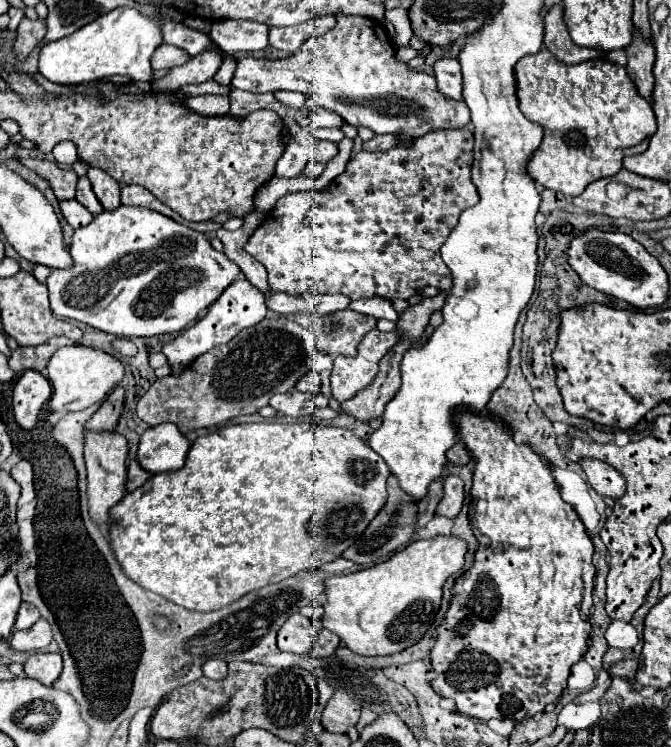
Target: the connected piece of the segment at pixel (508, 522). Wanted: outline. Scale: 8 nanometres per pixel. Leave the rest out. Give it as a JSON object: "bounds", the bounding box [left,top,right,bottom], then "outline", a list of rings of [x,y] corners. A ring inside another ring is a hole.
{"bounds":[430,407,596,721],"outline":[[[460,407],[454,413],[454,423],[458,429],[458,437],[464,443],[470,459],[474,461],[474,477],[472,477],[472,503],[468,509],[468,519],[470,527],[474,531],[474,537],[478,539],[478,549],[474,557],[472,569],[468,569],[464,575],[460,575],[454,585],[452,585],[452,601],[450,609],[446,613],[446,623],[438,629],[436,635],[436,645],[430,651],[430,661],[432,661],[432,671],[436,677],[432,679],[432,687],[440,697],[450,697],[456,701],[456,711],[478,719],[478,721],[488,721],[492,717],[496,719],[512,719],[512,721],[524,721],[528,717],[534,717],[544,711],[546,705],[556,703],[560,695],[566,689],[566,679],[570,675],[570,667],[578,663],[584,653],[588,651],[588,639],[592,633],[590,627],[590,607],[592,607],[592,591],[594,591],[594,577],[596,577],[596,567],[592,565],[592,541],[584,529],[584,523],[580,521],[576,509],[562,501],[560,497],[560,487],[552,475],[552,467],[544,463],[542,455],[534,453],[526,443],[516,445],[514,437],[510,431],[504,427],[502,421],[494,421],[490,415],[474,413],[472,409]]]}

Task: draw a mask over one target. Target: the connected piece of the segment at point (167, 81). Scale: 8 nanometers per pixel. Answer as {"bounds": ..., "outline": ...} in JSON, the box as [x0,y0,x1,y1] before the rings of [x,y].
{"bounds":[152,51,222,91],"outline":[[[206,51],[198,57],[192,57],[188,63],[172,69],[162,79],[156,79],[152,83],[152,89],[154,91],[176,91],[182,85],[210,81],[218,73],[220,65],[222,65],[220,55],[216,51]]]}

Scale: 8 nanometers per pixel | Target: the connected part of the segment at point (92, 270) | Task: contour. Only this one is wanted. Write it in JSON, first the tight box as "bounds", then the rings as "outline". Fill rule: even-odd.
{"bounds":[46,205,240,337],"outline":[[[120,205],[114,211],[102,211],[90,225],[74,231],[72,267],[52,269],[46,285],[50,307],[60,319],[82,321],[116,337],[154,337],[178,333],[198,319],[222,291],[240,277],[240,267],[224,253],[212,249],[204,233],[196,233],[186,225],[146,207]]]}

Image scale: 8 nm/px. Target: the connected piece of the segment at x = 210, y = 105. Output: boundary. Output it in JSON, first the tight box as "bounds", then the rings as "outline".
{"bounds":[186,95,230,115],"outline":[[[200,95],[186,99],[186,105],[200,115],[228,115],[230,99],[222,95]]]}

